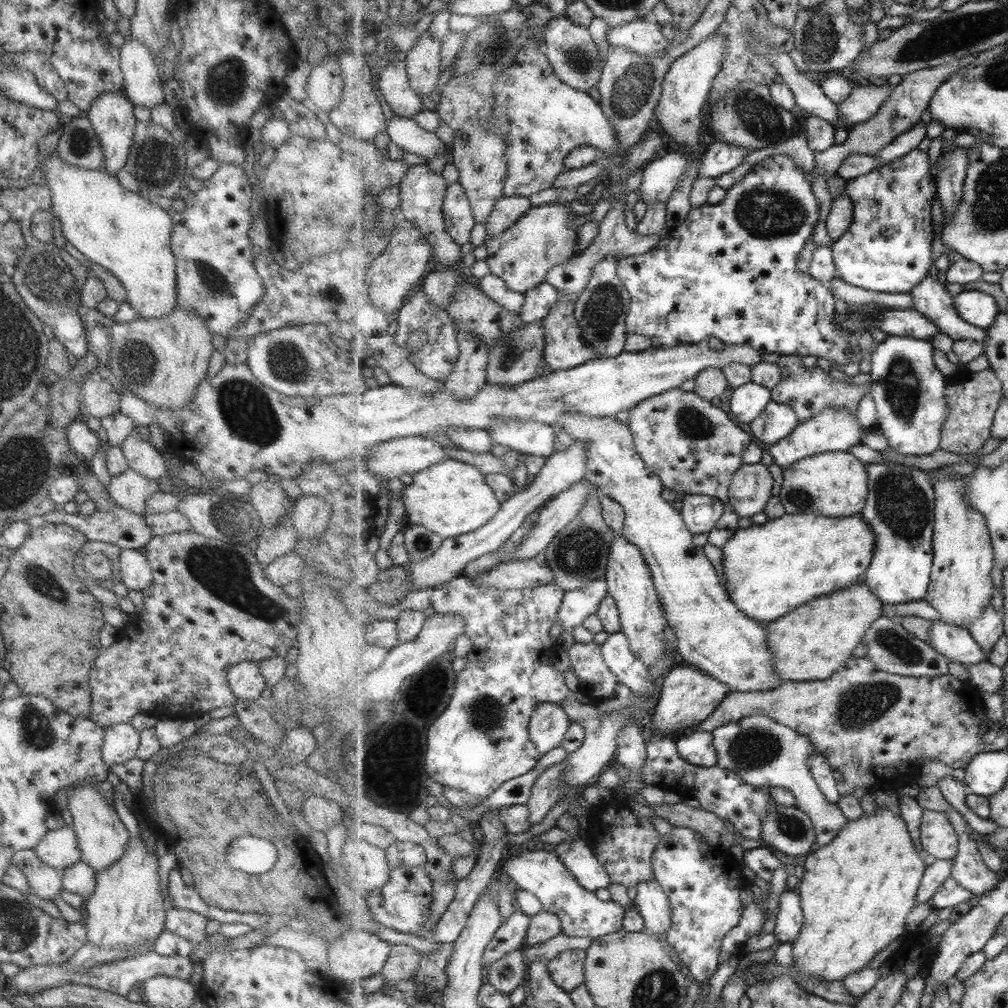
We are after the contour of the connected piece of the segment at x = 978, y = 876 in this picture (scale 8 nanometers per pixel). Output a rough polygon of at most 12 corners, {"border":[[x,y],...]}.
{"border":[[952,806],[959,832],[953,879],[986,895],[999,879],[981,854],[981,836]]}

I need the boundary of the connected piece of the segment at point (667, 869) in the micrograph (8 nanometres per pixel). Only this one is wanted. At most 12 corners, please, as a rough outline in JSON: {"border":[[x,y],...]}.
{"border":[[689,826],[662,836],[653,873],[692,980],[717,972],[741,924],[743,860]]}

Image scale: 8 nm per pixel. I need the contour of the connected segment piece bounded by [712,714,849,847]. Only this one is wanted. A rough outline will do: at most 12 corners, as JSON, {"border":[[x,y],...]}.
{"border":[[754,714],[713,732],[718,765],[793,791],[817,847],[849,824],[812,775],[804,734]]}

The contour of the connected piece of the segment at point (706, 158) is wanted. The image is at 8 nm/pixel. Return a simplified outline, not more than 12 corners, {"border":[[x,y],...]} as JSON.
{"border":[[716,141],[703,153],[700,174],[719,178],[752,151]]}

